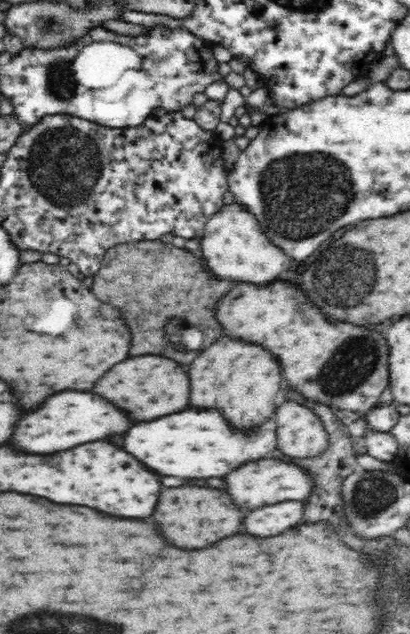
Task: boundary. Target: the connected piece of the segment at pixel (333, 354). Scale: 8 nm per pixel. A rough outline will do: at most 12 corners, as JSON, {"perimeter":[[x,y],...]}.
{"perimeter":[[240,282],[215,318],[313,402],[365,417],[383,334],[329,322],[301,286]]}

